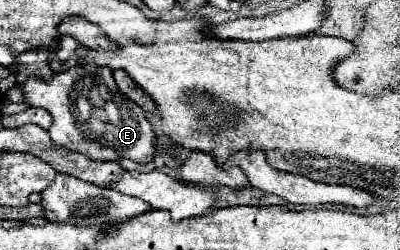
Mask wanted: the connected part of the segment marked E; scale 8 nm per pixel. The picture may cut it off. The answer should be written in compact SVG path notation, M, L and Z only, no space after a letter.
M91 63L75 65L55 73L49 81L29 77L19 87L23 103L43 107L51 113L53 125L49 127L49 135L55 145L79 151L97 161L117 161L127 157L149 163L155 159L155 133L151 131L145 111L119 91L109 69Z

